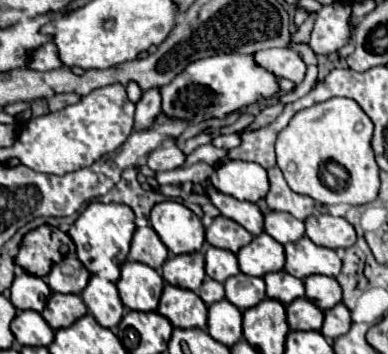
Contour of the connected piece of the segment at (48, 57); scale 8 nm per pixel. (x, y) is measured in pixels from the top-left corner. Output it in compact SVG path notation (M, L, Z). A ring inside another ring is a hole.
M45 43L37 51L33 51L31 57L33 57L33 61L29 63L29 69L35 69L35 71L51 71L51 69L57 69L59 65L63 65L55 43Z

